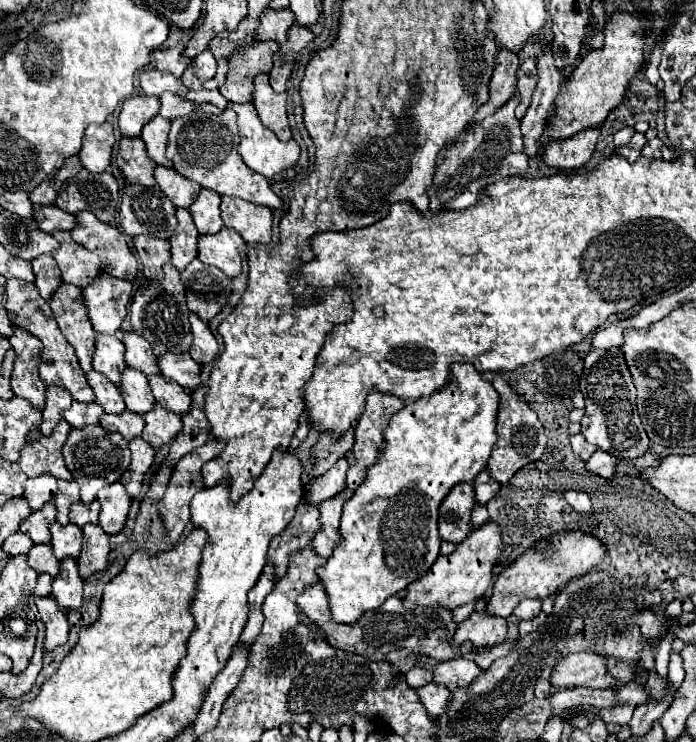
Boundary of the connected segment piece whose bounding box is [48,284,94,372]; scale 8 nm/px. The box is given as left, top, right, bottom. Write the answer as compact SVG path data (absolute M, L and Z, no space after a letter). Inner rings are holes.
M60 284L58 290L48 300L58 322L60 332L68 344L76 350L82 370L92 370L92 350L94 350L94 330L88 322L88 314L82 302L82 290L76 286Z

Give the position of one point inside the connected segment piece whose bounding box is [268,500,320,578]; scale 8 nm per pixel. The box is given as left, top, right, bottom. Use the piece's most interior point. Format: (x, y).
(301, 530)

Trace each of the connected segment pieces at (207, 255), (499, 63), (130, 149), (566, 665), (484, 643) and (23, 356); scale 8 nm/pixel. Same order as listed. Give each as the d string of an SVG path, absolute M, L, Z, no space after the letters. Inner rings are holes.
M222 228L218 234L198 238L198 258L204 264L220 268L228 278L238 276L242 270L242 248L244 240L232 228Z
M496 54L496 64L490 78L488 102L478 108L474 122L482 122L486 116L492 116L500 106L504 106L516 92L516 70L520 60L516 54Z
M140 136L120 140L116 164L128 184L144 184L144 186L154 184L152 170L156 168L156 164L148 158L146 146Z
M576 652L562 658L550 676L550 684L558 690L562 688L604 688L604 658L596 658L596 654Z
M486 610L472 612L472 616L462 622L452 636L452 646L462 648L464 642L470 642L474 650L486 650L496 644L502 644L506 638L506 620L490 618Z
M14 326L14 334L8 340L16 352L12 390L16 396L32 402L36 408L42 410L46 398L46 386L38 374L42 342L28 330L22 330L20 326Z

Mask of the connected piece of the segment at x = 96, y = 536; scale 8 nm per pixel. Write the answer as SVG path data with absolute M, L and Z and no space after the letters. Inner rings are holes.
M86 524L82 528L82 534L84 540L82 540L82 552L78 556L78 572L82 578L88 578L94 572L100 572L108 566L110 542L108 534L98 524Z

